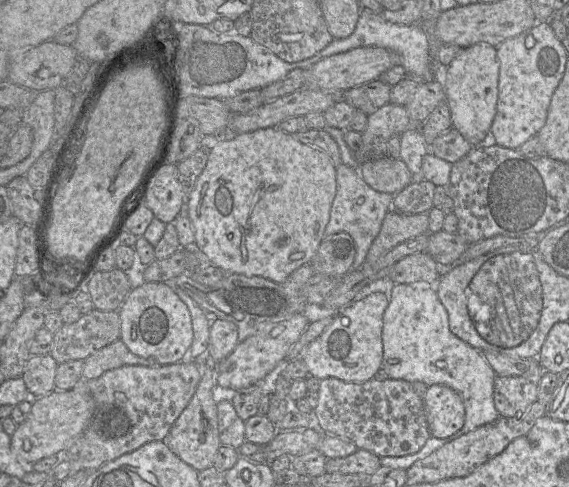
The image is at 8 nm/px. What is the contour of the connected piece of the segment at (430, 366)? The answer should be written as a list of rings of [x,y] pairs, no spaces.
[[[418,281],[394,285],[383,316],[382,340],[382,368],[389,378],[410,383],[421,381],[428,387],[446,385],[461,396],[465,406],[465,423],[459,431],[446,438],[431,435],[416,453],[401,457],[381,457],[382,466],[407,470],[414,462],[427,457],[444,444],[500,417],[493,397],[497,375],[480,351],[450,331],[448,313],[437,295],[435,284]]]

